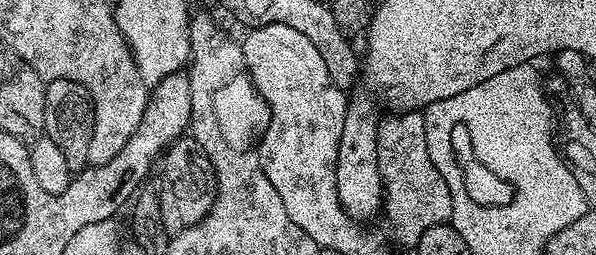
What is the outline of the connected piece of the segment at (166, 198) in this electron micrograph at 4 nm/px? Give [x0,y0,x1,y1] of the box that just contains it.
[157,134,215,234]

